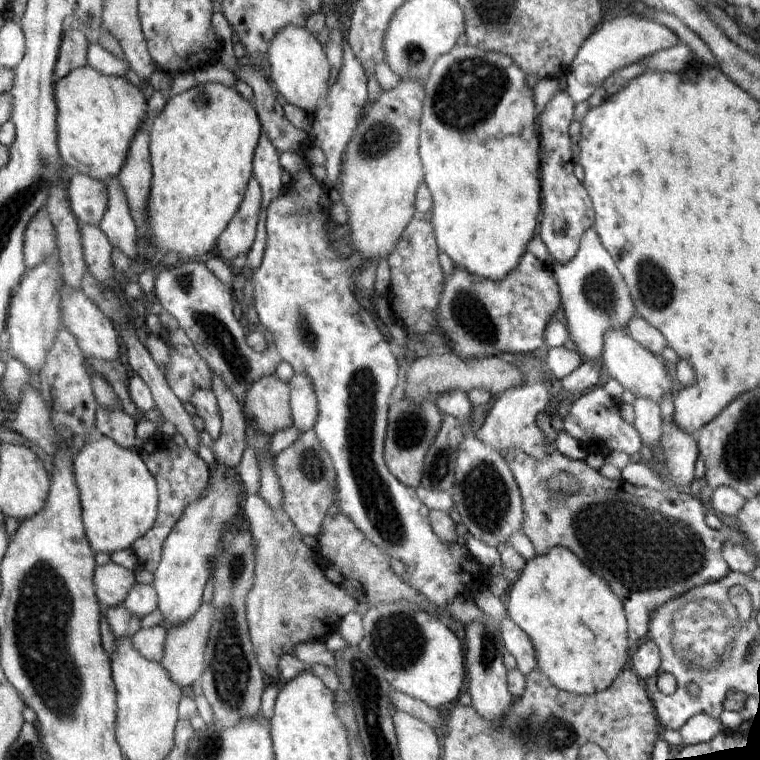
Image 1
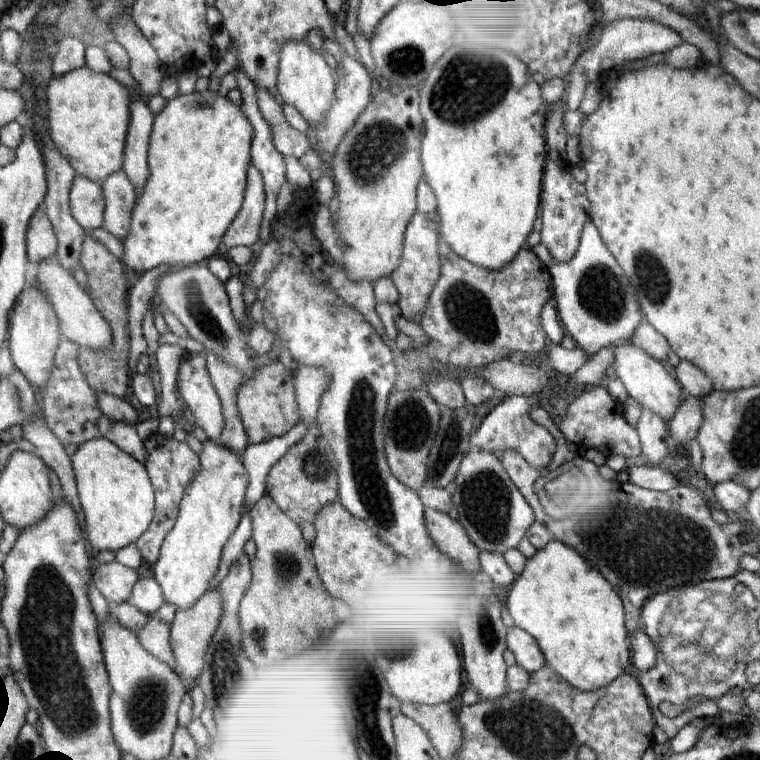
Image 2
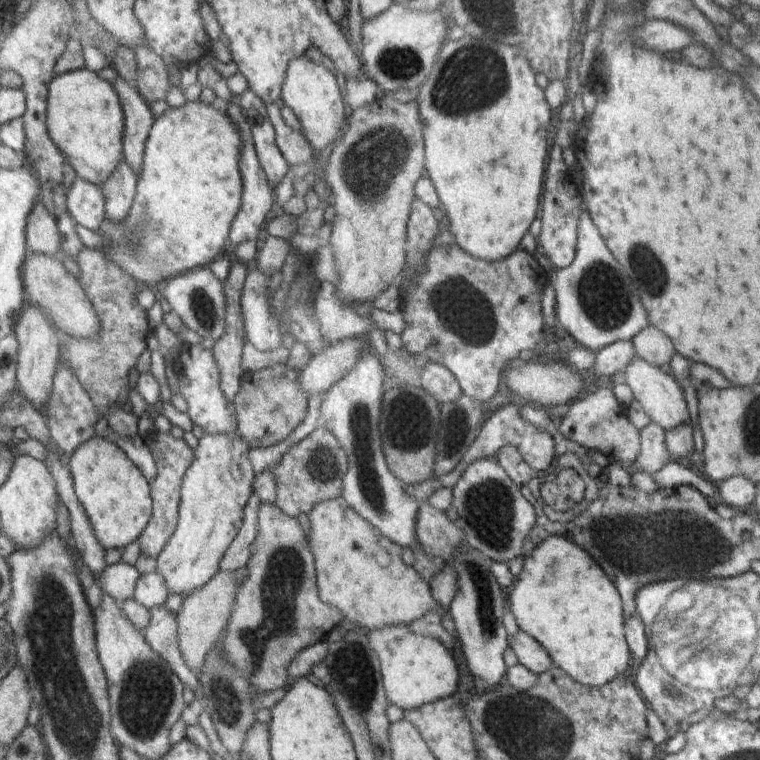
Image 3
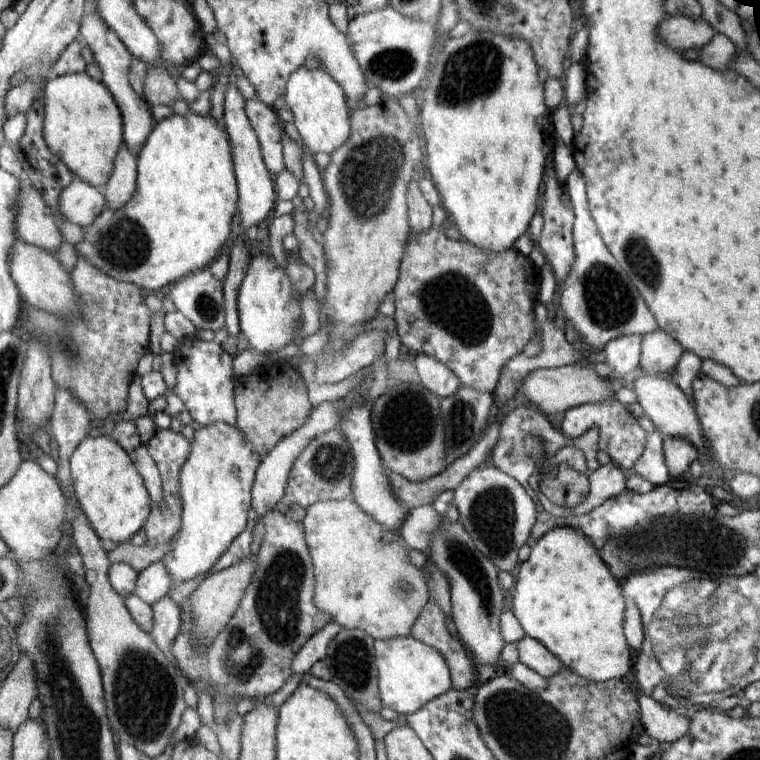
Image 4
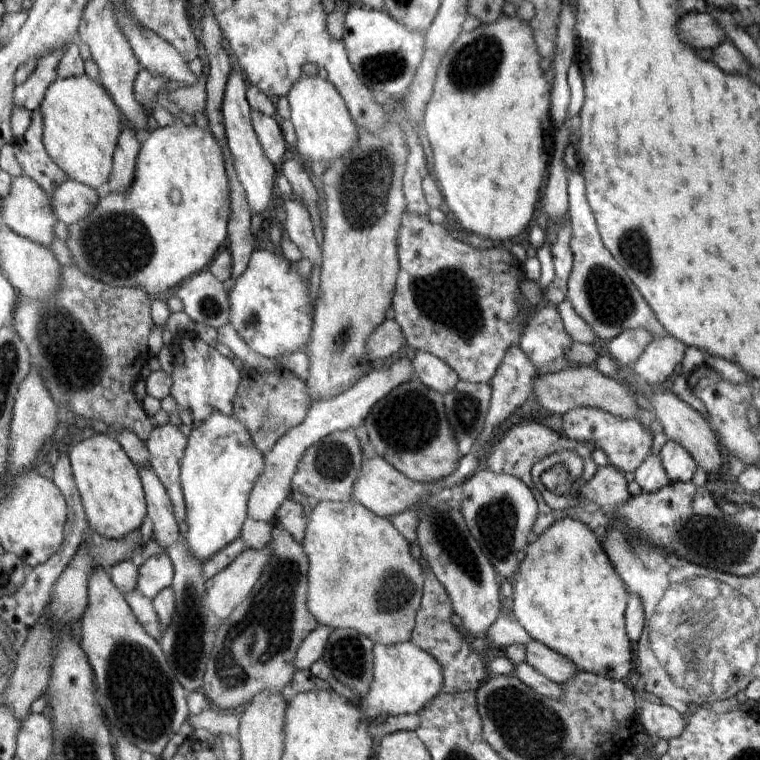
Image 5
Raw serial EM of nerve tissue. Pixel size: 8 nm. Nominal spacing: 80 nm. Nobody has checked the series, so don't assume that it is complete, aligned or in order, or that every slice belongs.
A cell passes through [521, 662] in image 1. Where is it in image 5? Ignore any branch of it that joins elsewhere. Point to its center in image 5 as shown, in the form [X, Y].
[552, 665]

